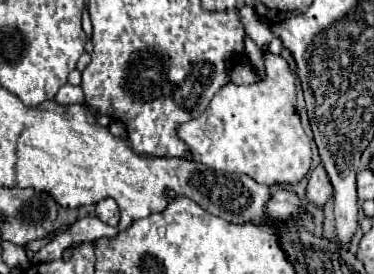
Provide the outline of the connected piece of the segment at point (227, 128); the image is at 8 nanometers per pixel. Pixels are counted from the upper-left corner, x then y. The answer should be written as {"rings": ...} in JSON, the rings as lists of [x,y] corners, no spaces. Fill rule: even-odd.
{"rings":[[[265,52],[265,68],[267,78],[251,84],[251,86],[235,86],[233,82],[221,88],[215,94],[209,108],[195,120],[185,122],[179,128],[181,140],[191,148],[191,160],[203,162],[215,170],[247,174],[261,184],[297,184],[311,166],[311,144],[301,126],[301,120],[295,116],[295,76],[289,70],[289,64],[281,56],[273,56]]]}

